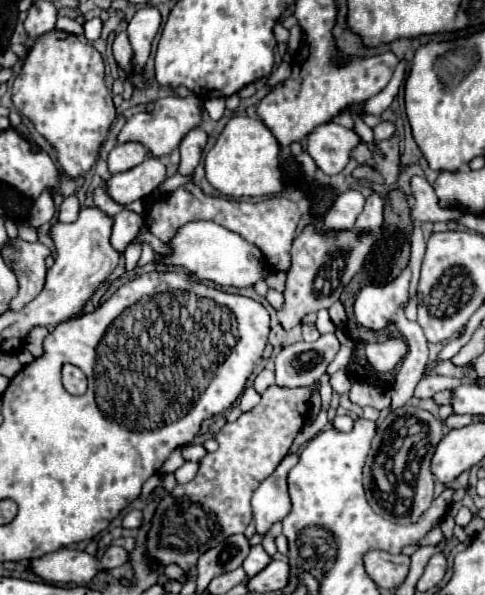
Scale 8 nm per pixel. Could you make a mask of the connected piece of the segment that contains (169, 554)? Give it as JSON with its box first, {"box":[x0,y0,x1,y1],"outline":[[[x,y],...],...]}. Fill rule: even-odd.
{"box":[147,384,317,570],"outline":[[[317,384],[295,390],[269,386],[253,410],[241,414],[235,422],[227,422],[221,428],[221,432],[215,436],[219,442],[217,452],[207,454],[201,460],[197,476],[187,484],[179,484],[157,506],[147,540],[151,558],[155,558],[159,564],[175,562],[183,570],[189,570],[197,564],[197,558],[203,552],[221,544],[231,534],[245,532],[247,524],[253,520],[253,492],[283,460],[295,436],[305,426],[309,398],[315,390]]]}

